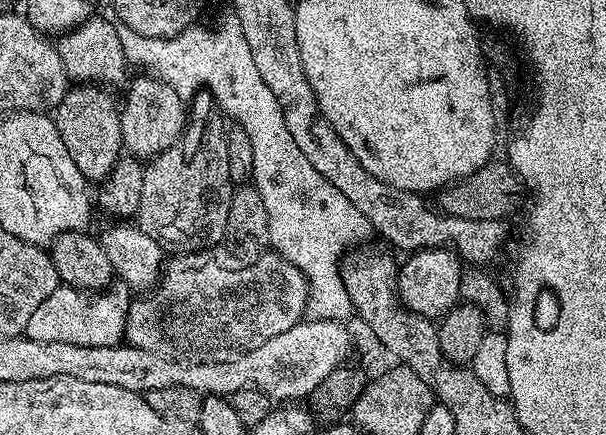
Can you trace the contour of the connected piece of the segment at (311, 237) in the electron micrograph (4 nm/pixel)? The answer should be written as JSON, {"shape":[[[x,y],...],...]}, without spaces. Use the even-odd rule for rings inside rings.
{"shape":[[[228,16],[228,19],[221,24],[217,30],[203,30],[200,24],[193,24],[187,30],[181,32],[173,38],[147,38],[146,36],[138,36],[138,32],[134,32],[130,28],[117,25],[118,40],[122,40],[122,48],[126,52],[129,63],[133,67],[141,66],[141,71],[147,72],[151,77],[162,80],[166,84],[170,84],[170,88],[174,88],[174,92],[178,92],[178,96],[185,100],[191,100],[201,93],[202,88],[216,99],[216,105],[229,119],[233,118],[233,123],[239,126],[239,129],[246,132],[246,136],[250,136],[250,144],[254,144],[254,168],[252,169],[250,178],[256,187],[256,191],[262,196],[262,204],[266,204],[266,216],[270,219],[270,236],[268,237],[271,249],[283,256],[287,262],[294,264],[306,276],[308,281],[308,308],[306,311],[309,319],[330,320],[331,322],[344,322],[353,317],[352,301],[346,292],[346,288],[342,284],[342,276],[340,275],[340,263],[345,254],[349,250],[354,250],[358,246],[363,246],[369,241],[368,237],[373,237],[374,231],[370,220],[366,220],[366,216],[362,216],[362,212],[358,212],[358,208],[354,208],[354,204],[350,204],[350,200],[346,200],[346,196],[342,196],[342,192],[338,192],[338,188],[334,188],[334,184],[330,184],[330,180],[326,180],[326,176],[322,176],[322,172],[317,172],[310,164],[310,160],[306,160],[306,156],[302,156],[302,152],[298,152],[298,144],[294,144],[294,140],[290,140],[290,132],[286,132],[286,120],[282,120],[282,108],[278,108],[278,100],[274,100],[274,92],[270,92],[270,88],[266,88],[266,83],[262,81],[262,76],[258,76],[258,68],[254,68],[254,56],[250,56],[250,48],[246,45],[246,36],[242,36],[242,28],[240,22],[234,16]]]}

